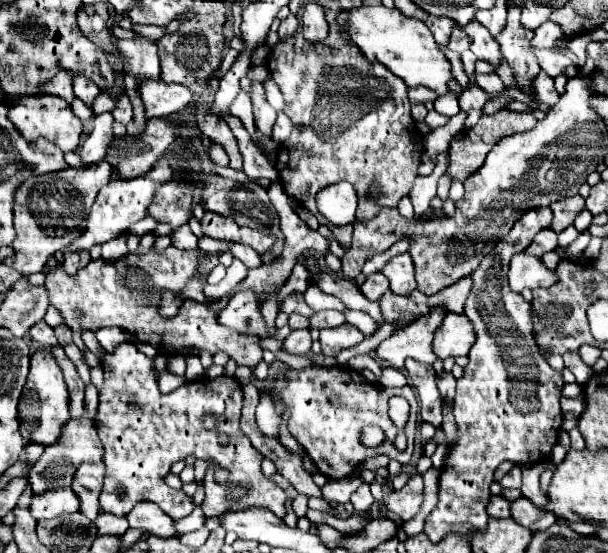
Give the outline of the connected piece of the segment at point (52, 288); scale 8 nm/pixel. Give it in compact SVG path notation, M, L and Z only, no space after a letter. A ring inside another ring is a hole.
M168 247L162 253L150 249L148 255L136 255L136 253L130 255L132 255L130 267L126 259L120 263L106 263L104 259L98 259L98 261L90 261L74 277L68 277L62 267L56 267L46 277L50 303L64 315L66 325L72 331L82 333L84 329L88 329L94 333L100 327L118 327L134 333L142 343L150 343L162 355L180 353L182 349L198 347L200 351L210 351L210 353L224 351L237 365L246 365L246 367L256 367L262 361L260 337L236 333L234 329L228 329L216 321L219 311L223 308L222 305L184 301L178 315L172 319L164 319L158 313L158 305L160 305L158 289L166 287L172 291L180 291L186 285L188 277L194 275L198 263L198 251L180 251L176 247ZM132 271L134 271L134 281L130 277ZM76 307L82 307L82 317L78 317Z

